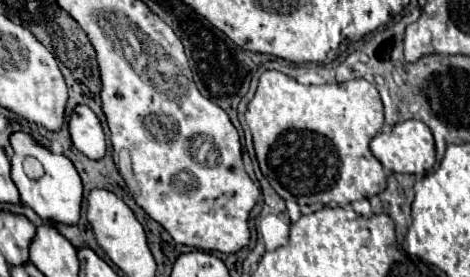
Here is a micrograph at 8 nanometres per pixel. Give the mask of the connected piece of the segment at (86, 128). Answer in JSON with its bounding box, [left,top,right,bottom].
[69,105,105,159]

